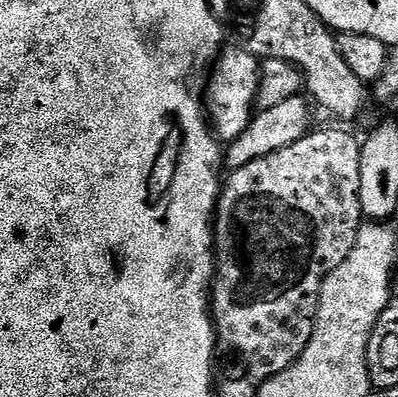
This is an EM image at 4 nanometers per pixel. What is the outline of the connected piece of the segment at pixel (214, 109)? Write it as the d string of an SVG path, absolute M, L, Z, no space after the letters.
M226 47L212 65L213 73L209 76L209 96L207 92L207 119L213 129L214 136L221 142L232 142L249 129L257 108L257 91L259 90L259 78L261 77L261 60L255 54L249 52L248 47Z

